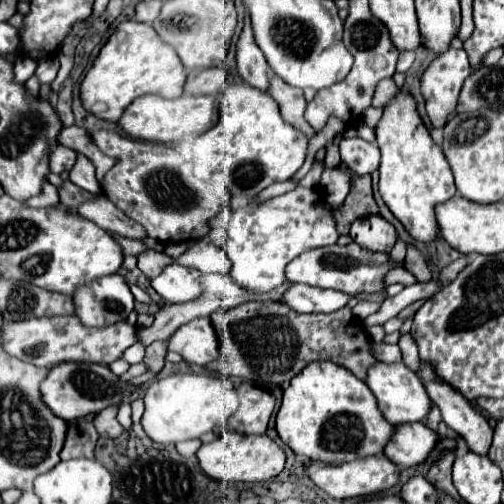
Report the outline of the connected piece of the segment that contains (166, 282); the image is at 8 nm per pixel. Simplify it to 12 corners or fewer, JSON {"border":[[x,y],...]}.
{"border":[[172,261],[152,287],[170,305],[202,293],[200,271]]}

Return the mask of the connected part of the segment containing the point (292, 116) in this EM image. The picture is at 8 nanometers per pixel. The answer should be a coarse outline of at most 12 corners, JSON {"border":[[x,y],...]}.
{"border":[[270,77],[270,95],[284,121],[308,139],[316,131],[304,119],[302,89]]}

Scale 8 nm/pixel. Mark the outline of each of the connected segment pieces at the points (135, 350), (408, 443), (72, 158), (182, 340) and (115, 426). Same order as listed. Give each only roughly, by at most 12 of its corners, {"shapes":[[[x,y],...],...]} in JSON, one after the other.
{"shapes":[[[132,345],[124,351],[122,359],[136,365],[144,359],[144,347]],[[424,423],[396,427],[384,455],[398,467],[424,463],[440,433]],[[58,145],[50,155],[50,171],[70,171],[76,151]],[[210,317],[182,325],[168,349],[202,367],[218,359]],[[106,407],[94,417],[100,437],[120,437],[118,407]]]}

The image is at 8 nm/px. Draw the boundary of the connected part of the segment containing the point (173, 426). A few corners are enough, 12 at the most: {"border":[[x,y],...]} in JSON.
{"border":[[176,373],[144,391],[162,445],[198,439],[238,411],[232,377]]}

